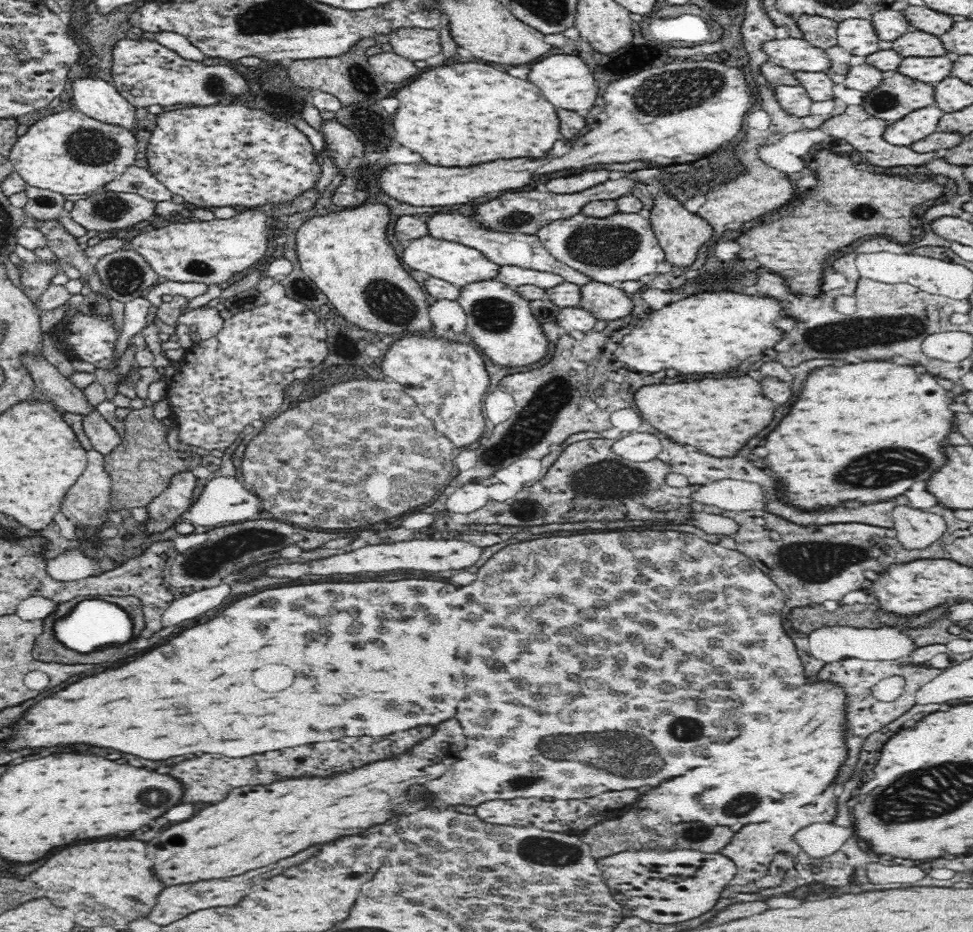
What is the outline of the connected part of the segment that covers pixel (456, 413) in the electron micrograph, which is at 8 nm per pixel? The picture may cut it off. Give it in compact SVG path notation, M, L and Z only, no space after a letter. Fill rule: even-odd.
M406 334L388 348L380 364L385 376L398 382L414 398L436 432L442 433L456 447L480 440L487 421L482 396L486 394L490 378L484 358L476 348L464 342Z

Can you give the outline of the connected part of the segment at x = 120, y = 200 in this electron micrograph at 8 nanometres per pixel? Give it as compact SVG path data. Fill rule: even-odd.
M94 192L86 199L74 201L68 216L87 231L111 232L112 229L132 227L155 216L155 205L156 202L134 192Z

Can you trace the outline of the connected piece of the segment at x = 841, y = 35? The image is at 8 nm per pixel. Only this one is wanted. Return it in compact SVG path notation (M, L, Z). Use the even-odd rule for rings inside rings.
M847 18L837 23L837 45L854 56L868 56L879 50L881 40L873 24L861 18Z

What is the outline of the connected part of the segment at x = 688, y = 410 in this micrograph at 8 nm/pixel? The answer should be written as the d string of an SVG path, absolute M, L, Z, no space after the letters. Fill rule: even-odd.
M750 376L650 384L635 392L635 403L638 413L655 428L655 433L718 458L736 456L754 434L770 424L774 414L774 402L762 394L760 382Z

